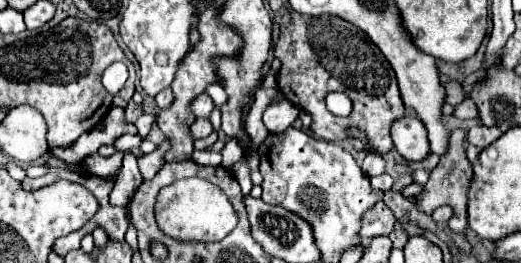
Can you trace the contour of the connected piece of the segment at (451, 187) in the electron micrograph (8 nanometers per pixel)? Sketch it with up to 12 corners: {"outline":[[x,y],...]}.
{"outline":[[451,131],[445,157],[415,195],[415,207],[431,215],[451,205],[455,233],[467,229],[471,163],[463,141]]}

